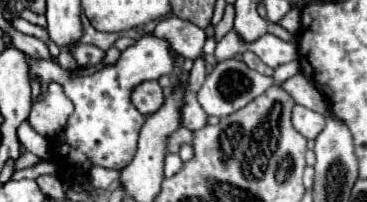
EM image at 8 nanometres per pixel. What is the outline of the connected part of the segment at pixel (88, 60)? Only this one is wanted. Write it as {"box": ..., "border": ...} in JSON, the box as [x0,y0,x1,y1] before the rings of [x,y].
{"box":[69,44,105,68],"border":[[[77,44],[69,52],[75,56],[79,66],[83,66],[83,68],[93,68],[93,66],[101,64],[101,60],[105,58],[105,52],[101,48],[91,46],[91,44]]]}

